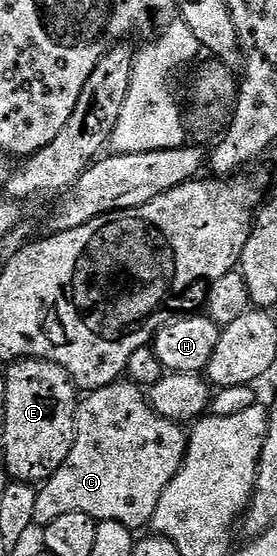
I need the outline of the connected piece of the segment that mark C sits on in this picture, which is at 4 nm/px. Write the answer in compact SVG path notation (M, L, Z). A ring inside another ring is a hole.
M120 380L100 390L92 390L79 403L75 417L75 443L67 462L48 482L38 487L35 521L40 527L49 525L65 512L85 512L96 523L125 524L133 532L150 527L161 500L161 492L169 488L169 480L177 476L187 455L189 434L180 423L165 420L152 408L148 395L130 380Z

